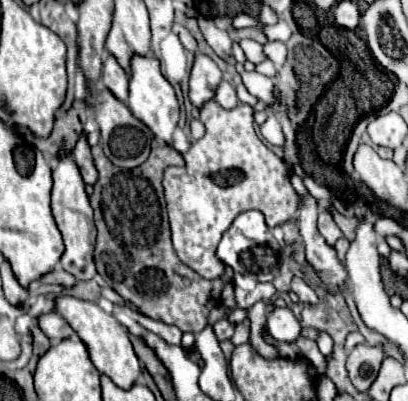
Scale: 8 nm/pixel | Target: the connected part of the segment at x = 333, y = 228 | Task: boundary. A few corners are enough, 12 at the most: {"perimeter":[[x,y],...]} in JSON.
{"perimeter":[[319,213],[319,233],[331,245],[343,237],[331,213]]}

